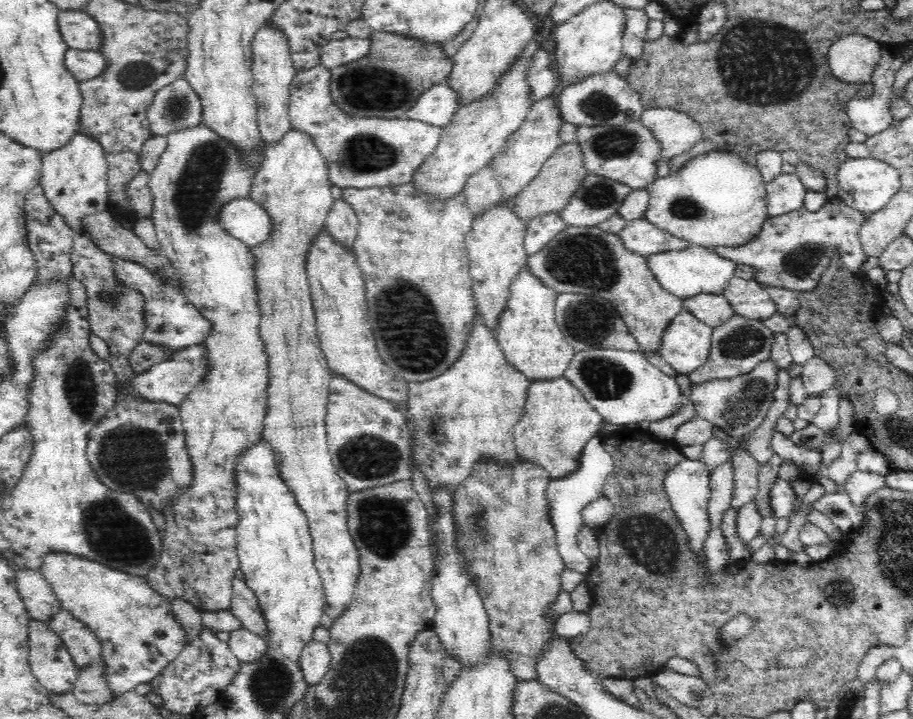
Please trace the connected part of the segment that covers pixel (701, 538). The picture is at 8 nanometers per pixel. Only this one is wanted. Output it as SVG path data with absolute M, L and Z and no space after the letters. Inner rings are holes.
M686 458L671 468L663 480L671 507L680 519L684 531L688 534L690 545L694 547L696 553L701 553L703 544L713 530L710 513L708 513L710 477L711 472L708 471L704 461Z

